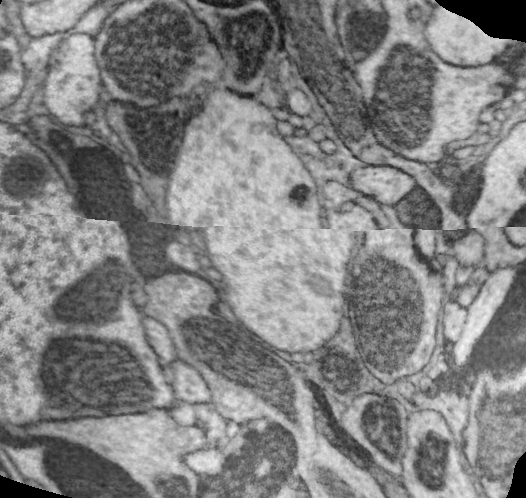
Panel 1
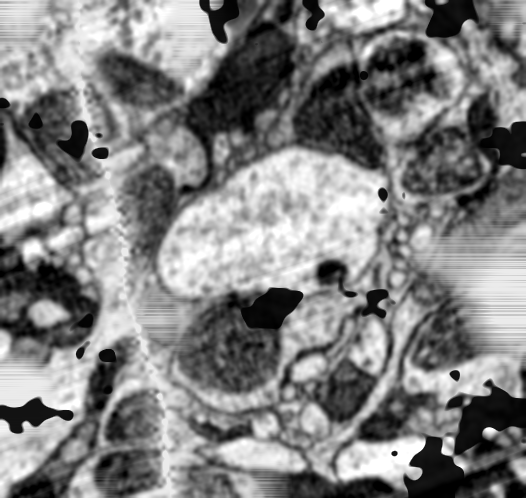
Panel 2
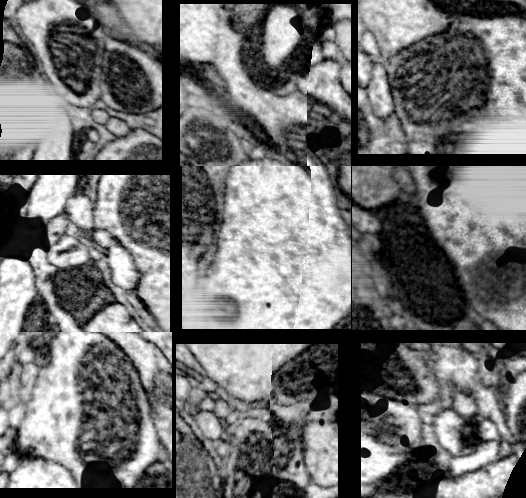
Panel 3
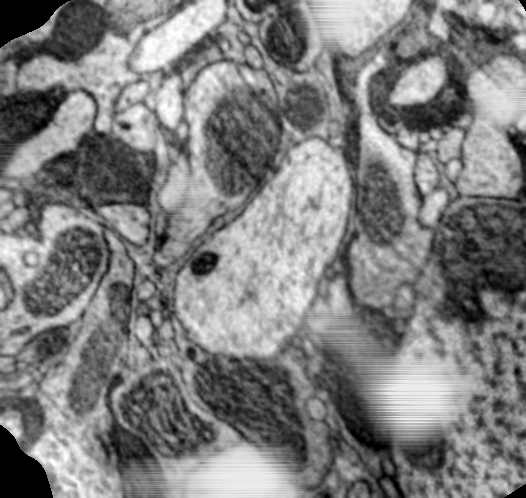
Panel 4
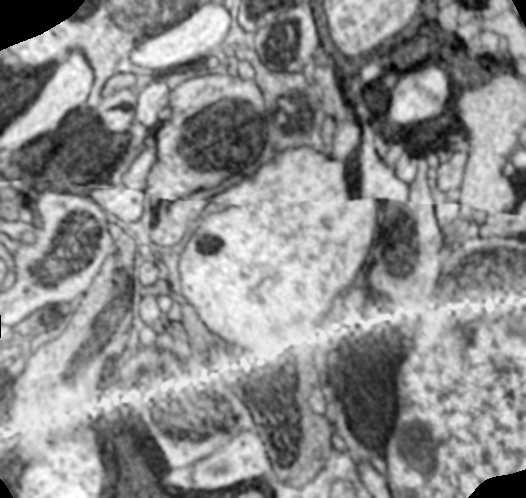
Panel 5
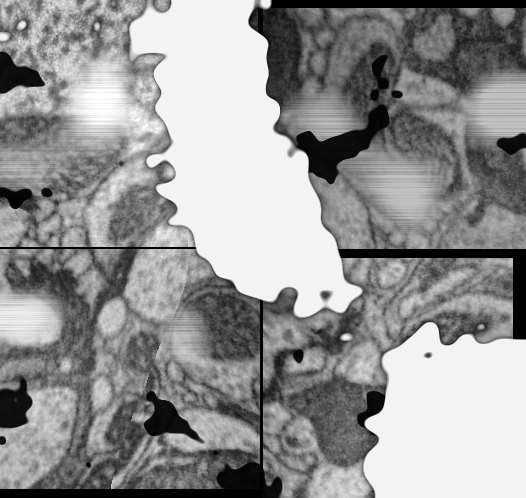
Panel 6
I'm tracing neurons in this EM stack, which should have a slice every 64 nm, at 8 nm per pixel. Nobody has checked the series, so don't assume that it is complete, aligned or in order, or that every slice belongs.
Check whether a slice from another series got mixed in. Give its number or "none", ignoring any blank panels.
none

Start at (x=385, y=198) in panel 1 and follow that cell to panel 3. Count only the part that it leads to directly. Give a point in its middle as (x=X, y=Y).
(x=112, y=324)

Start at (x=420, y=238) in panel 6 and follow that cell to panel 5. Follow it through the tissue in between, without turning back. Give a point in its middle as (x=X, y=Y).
(x=148, y=310)

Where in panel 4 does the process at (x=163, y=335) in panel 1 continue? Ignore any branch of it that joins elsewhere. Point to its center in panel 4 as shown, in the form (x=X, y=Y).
(x=432, y=204)

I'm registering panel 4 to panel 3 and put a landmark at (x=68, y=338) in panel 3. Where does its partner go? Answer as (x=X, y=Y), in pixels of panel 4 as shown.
(x=64, y=212)

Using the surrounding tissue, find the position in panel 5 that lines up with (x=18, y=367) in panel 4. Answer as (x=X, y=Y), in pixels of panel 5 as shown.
(x=10, y=342)

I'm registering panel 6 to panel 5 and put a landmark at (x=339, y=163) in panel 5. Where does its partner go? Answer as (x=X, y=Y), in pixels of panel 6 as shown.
(x=129, y=292)

